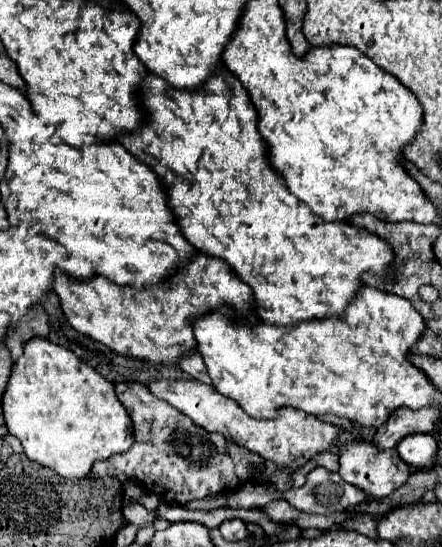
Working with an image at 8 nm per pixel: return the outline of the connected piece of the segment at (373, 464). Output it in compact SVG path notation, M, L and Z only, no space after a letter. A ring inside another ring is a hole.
M352 442L348 444L346 448L340 450L340 476L348 482L348 484L354 484L356 488L364 490L370 498L374 500L380 500L380 498L386 498L388 494L392 494L396 488L404 486L404 482L408 482L412 470L410 466L400 460L398 452L394 450L376 450L374 444L368 444L368 442Z

